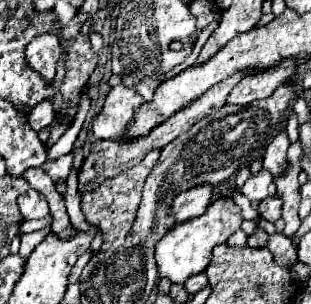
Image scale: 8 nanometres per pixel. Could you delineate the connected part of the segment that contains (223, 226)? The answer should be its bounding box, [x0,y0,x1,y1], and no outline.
[156,198,242,284]

